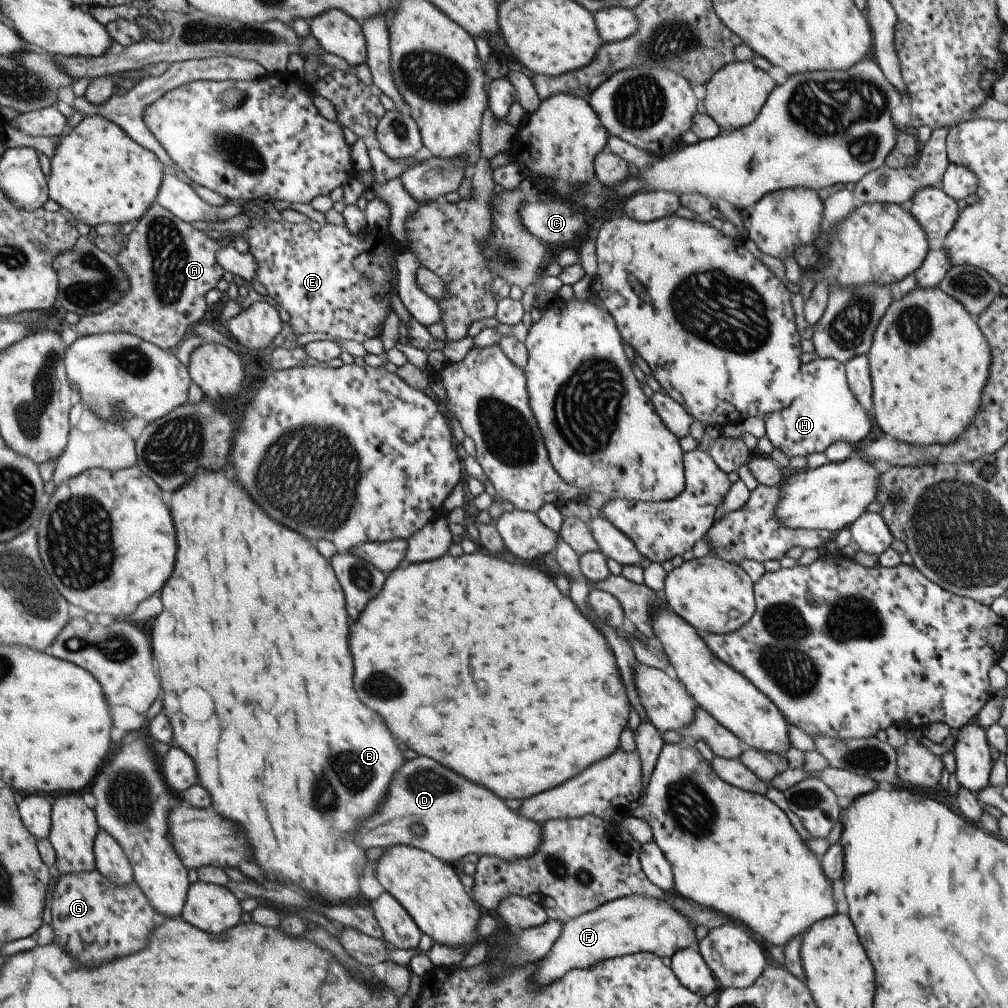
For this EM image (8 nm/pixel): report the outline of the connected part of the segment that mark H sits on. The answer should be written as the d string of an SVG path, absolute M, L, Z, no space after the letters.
M827 358L812 359L801 364L797 372L796 386L798 393L793 404L763 416L765 436L773 449L780 450L789 459L792 456L809 456L824 453L833 442L848 444L861 442L869 431L871 424L866 411L853 398L846 384L844 364Z

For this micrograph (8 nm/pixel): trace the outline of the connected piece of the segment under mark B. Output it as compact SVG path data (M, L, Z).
M197 468L193 478L171 494L169 512L175 526L177 554L173 574L163 584L159 594L163 612L153 620L155 626L151 624L151 650L161 672L163 712L169 716L173 742L195 760L197 782L211 794L215 812L239 822L245 828L247 840L253 848L253 860L265 872L265 876L275 880L289 880L327 900L347 900L359 894L357 874L365 864L363 852L351 840L355 820L359 822L371 816L379 800L385 796L387 784L403 762L403 756L383 720L355 698L351 686L353 666L347 646L347 614L343 612L341 586L329 562L307 538L281 526L279 522L275 524L275 520L271 520L233 478L227 478L223 470L209 472L205 468Z

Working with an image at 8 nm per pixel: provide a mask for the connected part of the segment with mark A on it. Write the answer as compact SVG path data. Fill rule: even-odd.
M156 203L151 204L149 209L143 212L135 228L125 237L123 250L112 256L127 278L127 292L119 292L121 298L107 310L102 310L99 314L81 316L74 329L77 336L121 332L137 336L165 352L178 347L205 315L205 293L213 289L223 276L224 271L215 262L215 252L220 248L216 242L217 238L214 233L195 230L191 224L179 220Z

